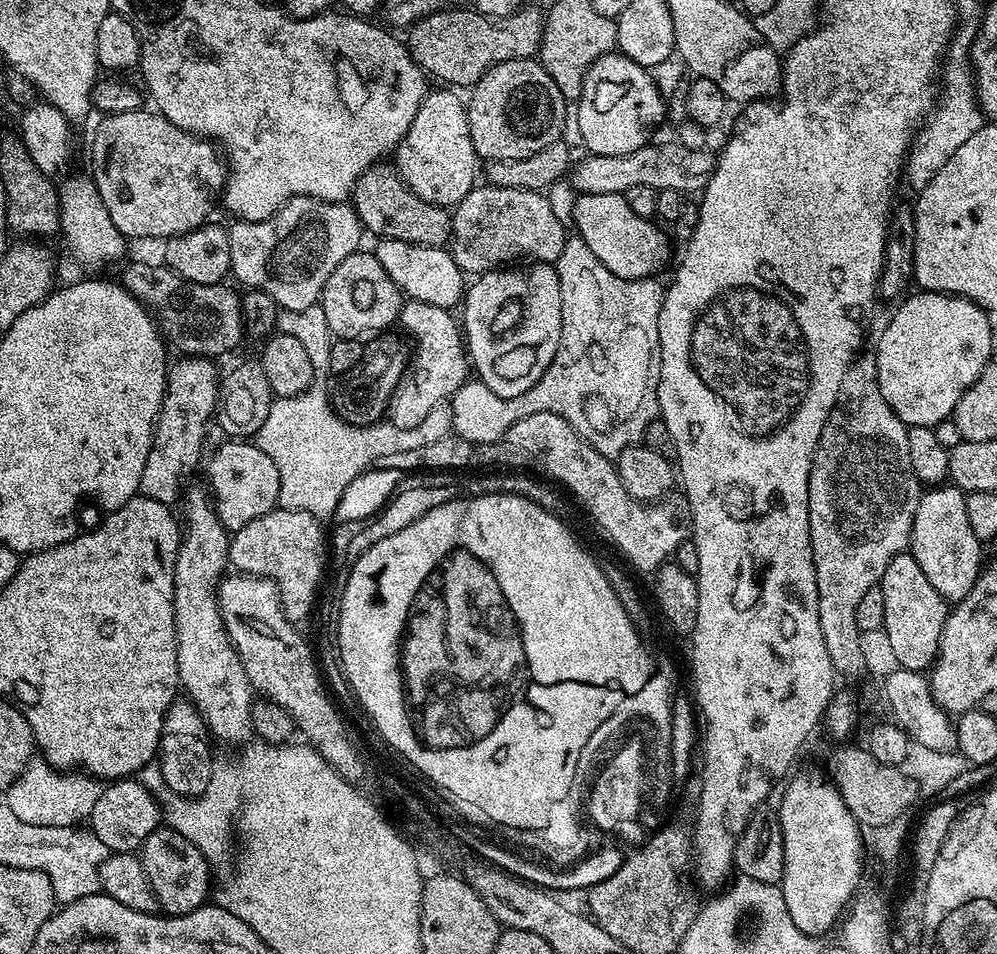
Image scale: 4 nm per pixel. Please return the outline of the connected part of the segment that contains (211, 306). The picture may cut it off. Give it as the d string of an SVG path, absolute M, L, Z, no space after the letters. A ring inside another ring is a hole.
M163 263L132 264L124 272L122 283L139 304L144 305L144 311L156 321L156 327L161 336L169 345L172 344L184 356L203 356L217 358L232 352L239 346L240 340L245 339L244 319L240 309L241 297L235 296L230 289L224 288L223 283L218 284L192 284L177 276L171 268Z

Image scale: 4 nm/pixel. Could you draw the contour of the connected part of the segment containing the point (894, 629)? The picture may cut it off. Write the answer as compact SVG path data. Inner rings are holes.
M911 554L895 556L886 566L879 585L882 598L886 598L886 618L882 636L888 639L888 648L897 665L910 671L923 673L931 669L936 653L940 650L940 639L950 608L944 599L930 586L930 578L922 574L922 566Z

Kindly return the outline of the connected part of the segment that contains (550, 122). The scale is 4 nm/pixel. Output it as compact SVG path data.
M539 59L511 60L494 66L472 85L470 95L466 100L470 138L481 161L530 158L542 146L561 139L566 101Z

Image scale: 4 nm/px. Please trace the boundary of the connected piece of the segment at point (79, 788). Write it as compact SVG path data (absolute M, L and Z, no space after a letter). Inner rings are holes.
M33 762L6 789L6 803L10 810L14 810L15 816L22 818L22 822L30 822L34 826L70 828L89 819L98 795L96 784L93 777L79 771L57 770L50 764Z

